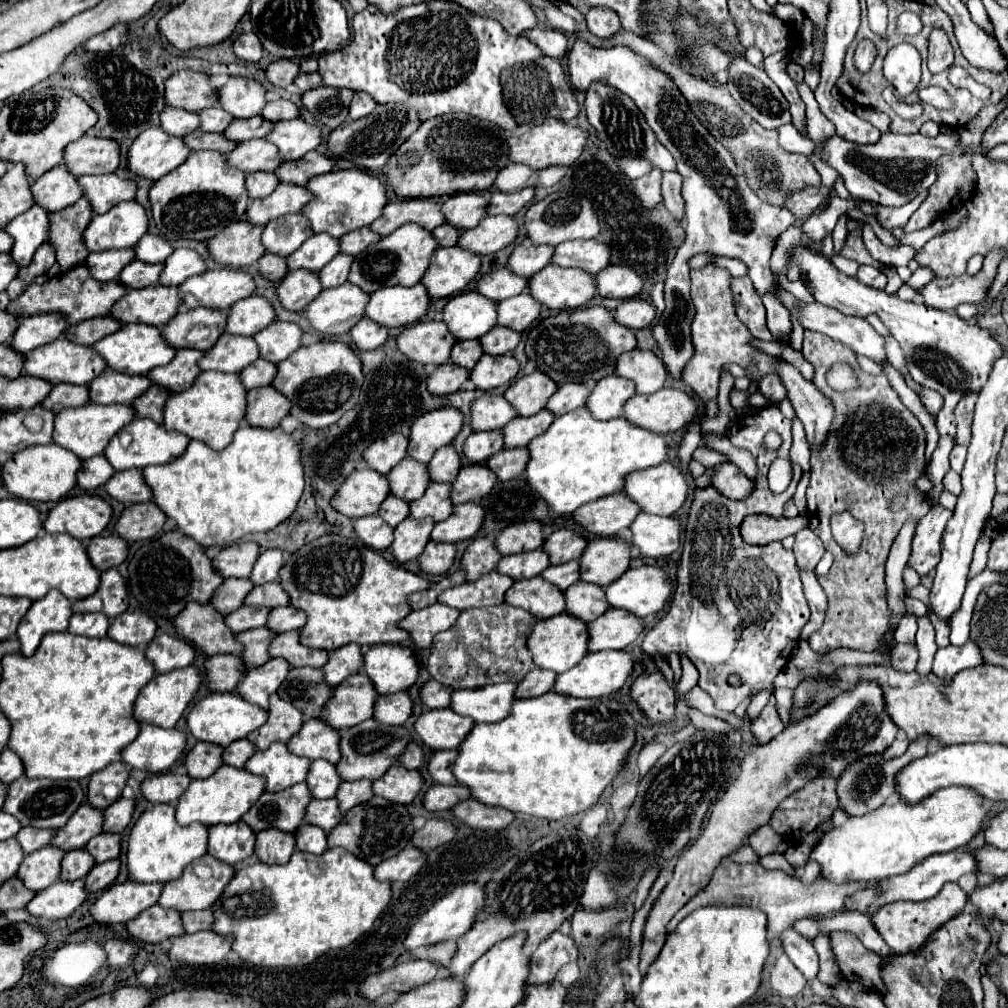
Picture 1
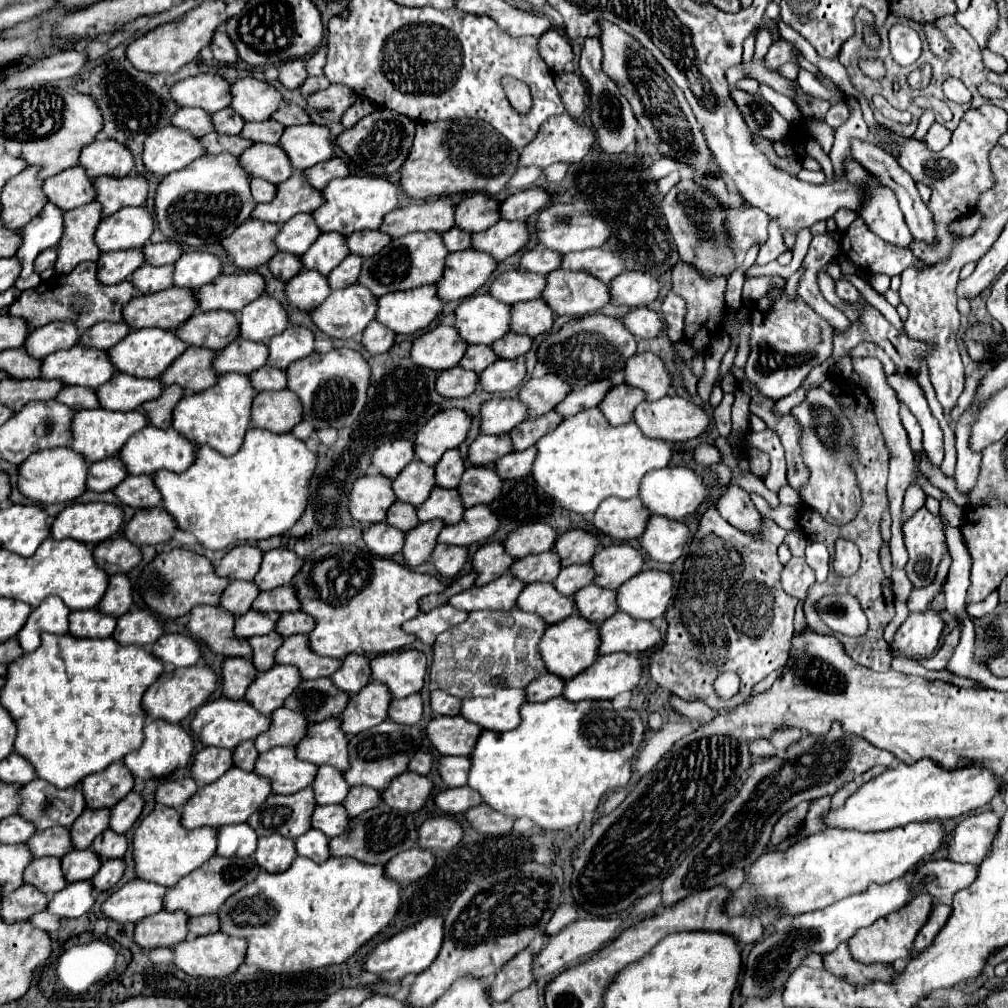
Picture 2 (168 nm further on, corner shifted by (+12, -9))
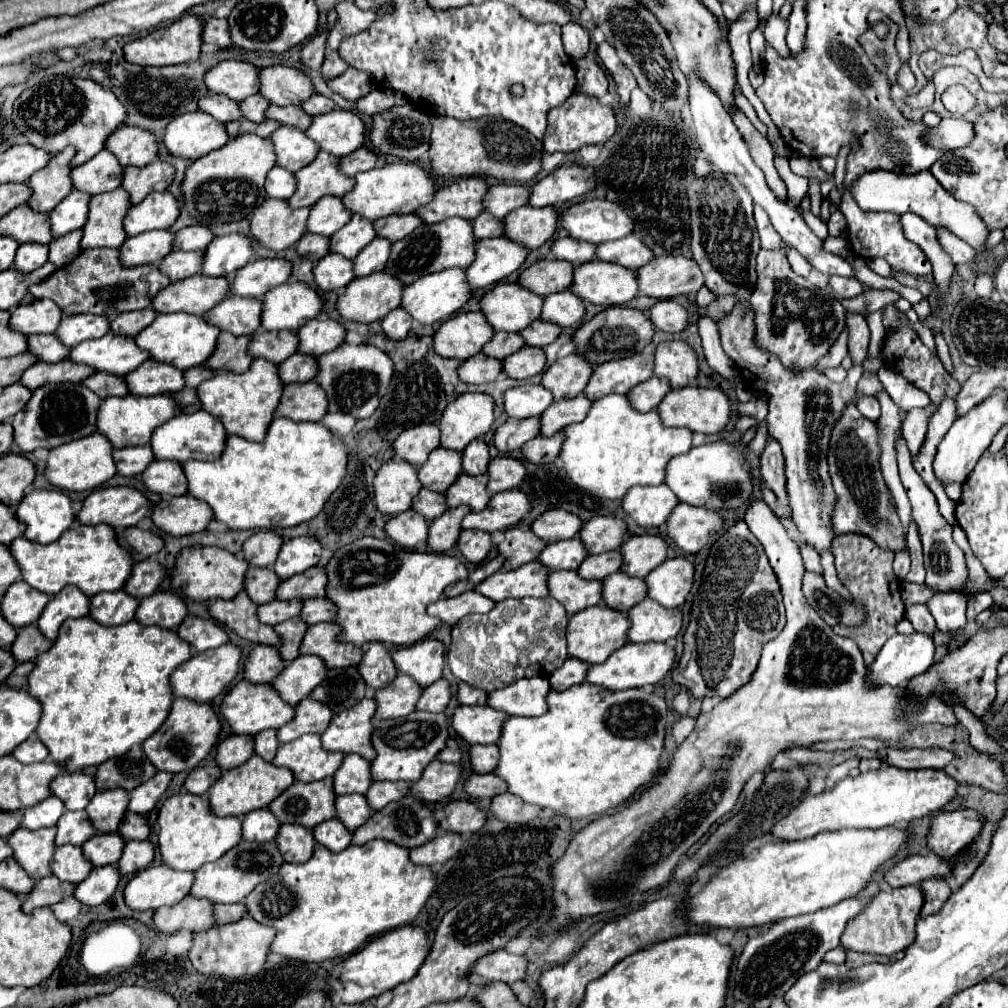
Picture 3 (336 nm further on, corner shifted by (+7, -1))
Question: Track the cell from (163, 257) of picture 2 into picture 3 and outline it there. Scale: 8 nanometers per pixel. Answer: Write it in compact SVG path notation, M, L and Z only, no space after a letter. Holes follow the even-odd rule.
M188 226L176 232L176 246L174 250L204 250L214 240L212 228L208 226Z

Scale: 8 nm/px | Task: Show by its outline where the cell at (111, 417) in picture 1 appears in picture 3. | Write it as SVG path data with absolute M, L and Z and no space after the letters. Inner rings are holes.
M124 396L124 398L106 398L100 406L100 418L96 420L98 432L106 434L106 438L112 442L114 448L126 448L126 446L144 446L150 442L150 436L156 428L160 428L164 422L180 414L178 402L170 396Z

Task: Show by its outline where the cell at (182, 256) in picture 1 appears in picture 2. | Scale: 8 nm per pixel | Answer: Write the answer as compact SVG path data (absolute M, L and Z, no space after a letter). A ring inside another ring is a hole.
M187 252L173 264L173 286L197 290L221 274L221 262L209 252Z

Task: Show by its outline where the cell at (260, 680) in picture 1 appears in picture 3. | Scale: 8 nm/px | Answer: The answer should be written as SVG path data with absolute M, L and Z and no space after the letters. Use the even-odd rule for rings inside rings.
M298 656L272 684L288 704L296 706L324 682L326 674L328 668L320 656Z

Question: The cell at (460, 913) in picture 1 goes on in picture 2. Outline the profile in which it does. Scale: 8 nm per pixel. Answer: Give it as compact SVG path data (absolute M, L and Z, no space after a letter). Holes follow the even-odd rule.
M427 916L421 922L397 932L393 938L379 944L365 960L367 972L377 972L387 982L397 982L411 972L423 972L437 958L443 944L443 916Z

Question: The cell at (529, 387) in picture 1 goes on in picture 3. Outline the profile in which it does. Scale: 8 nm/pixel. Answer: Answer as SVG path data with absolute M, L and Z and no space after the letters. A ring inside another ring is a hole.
M568 354L558 358L542 376L542 386L548 386L554 394L554 400L572 398L584 392L594 366L580 354Z

